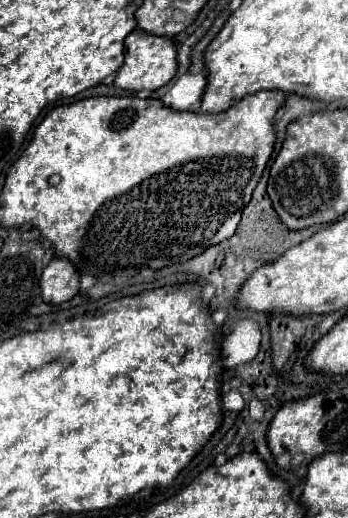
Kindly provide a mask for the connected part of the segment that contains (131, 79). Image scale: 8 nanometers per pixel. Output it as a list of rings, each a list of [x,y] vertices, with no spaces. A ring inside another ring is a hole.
[[[139,29],[127,35],[125,39],[125,61],[119,67],[113,85],[119,89],[125,89],[129,93],[139,93],[139,91],[157,91],[159,87],[167,85],[169,79],[175,75],[177,69],[177,47],[171,39],[167,37],[155,37],[147,35]]]

